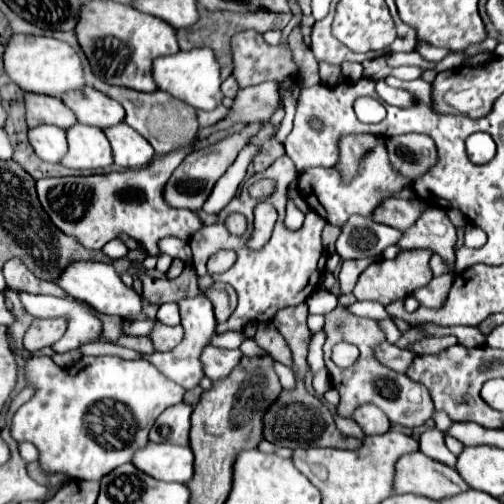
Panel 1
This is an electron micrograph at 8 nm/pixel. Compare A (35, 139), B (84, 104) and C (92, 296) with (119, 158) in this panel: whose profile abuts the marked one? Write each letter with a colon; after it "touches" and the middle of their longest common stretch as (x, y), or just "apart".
A: apart
B: touches (113, 125)
C: apart

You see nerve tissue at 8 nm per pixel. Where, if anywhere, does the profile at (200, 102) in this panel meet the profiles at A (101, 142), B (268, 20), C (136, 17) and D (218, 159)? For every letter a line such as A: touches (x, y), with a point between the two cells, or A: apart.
A: apart
B: touches (214, 55)
C: touches (153, 61)
D: apart

